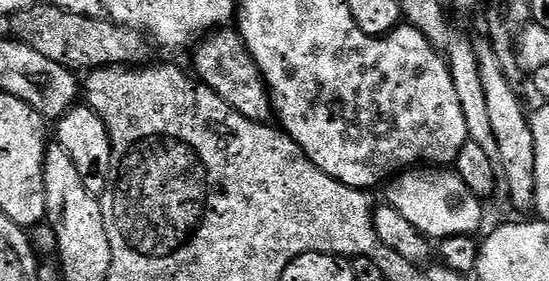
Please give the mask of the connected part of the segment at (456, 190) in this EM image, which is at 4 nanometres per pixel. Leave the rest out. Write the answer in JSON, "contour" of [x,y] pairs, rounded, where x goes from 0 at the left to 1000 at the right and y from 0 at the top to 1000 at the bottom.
{"contour":[[[754,591],[710,637],[705,655],[705,719],[749,804],[761,811],[772,840],[801,861],[818,840],[858,840],[874,829],[883,783],[878,701],[867,698],[832,626],[831,609],[811,591]]]}

